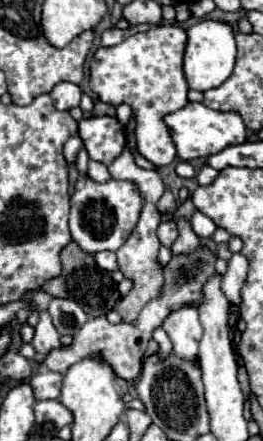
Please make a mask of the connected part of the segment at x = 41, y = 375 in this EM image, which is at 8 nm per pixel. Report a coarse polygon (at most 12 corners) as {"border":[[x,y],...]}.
{"border":[[39,371],[29,379],[37,401],[59,399],[63,375]]}

